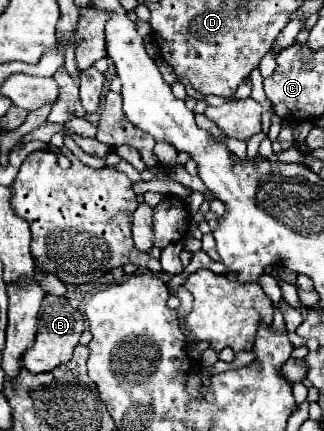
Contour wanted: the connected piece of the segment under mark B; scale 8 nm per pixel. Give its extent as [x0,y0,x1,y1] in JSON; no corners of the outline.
[23,294,85,373]

